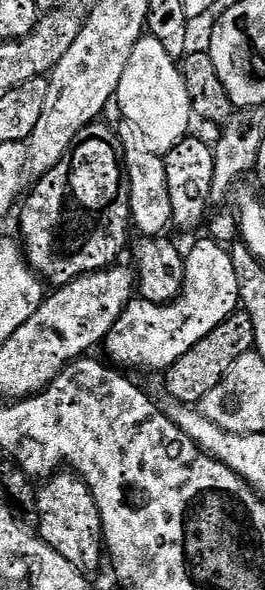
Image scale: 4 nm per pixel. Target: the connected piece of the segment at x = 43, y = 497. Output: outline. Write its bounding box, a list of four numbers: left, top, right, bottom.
[37,470,104,574]

